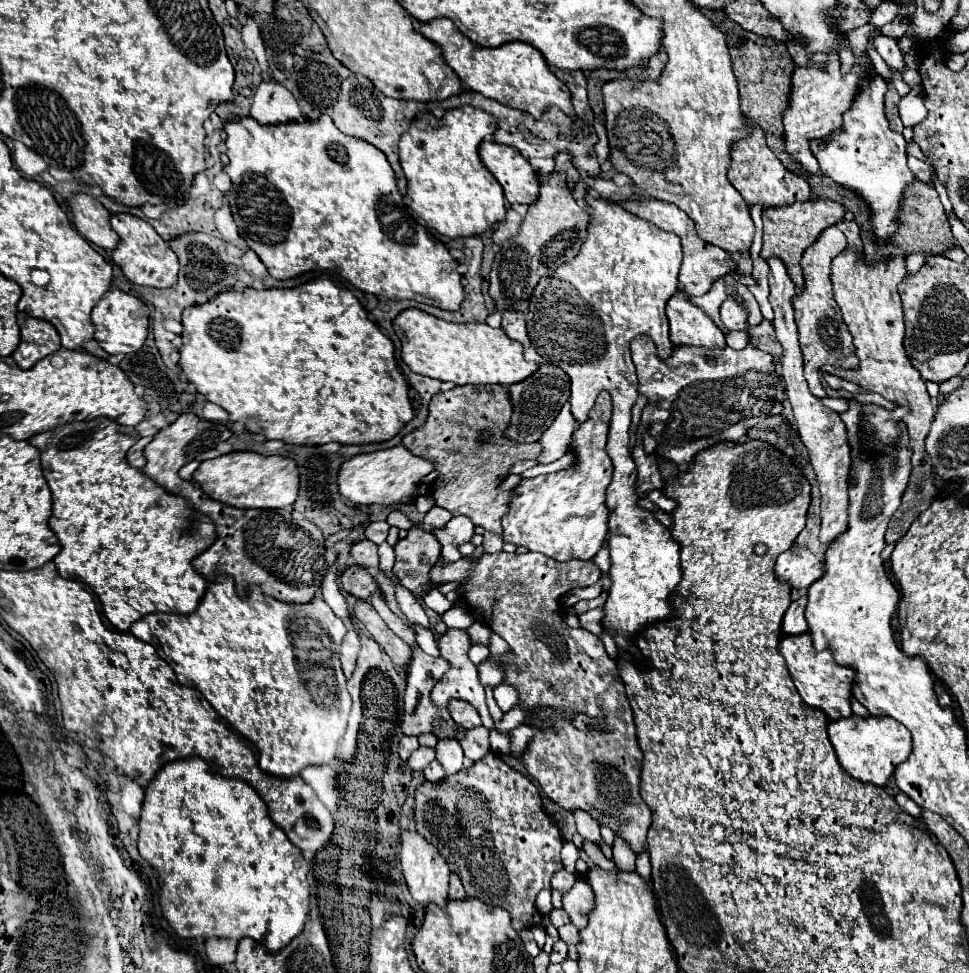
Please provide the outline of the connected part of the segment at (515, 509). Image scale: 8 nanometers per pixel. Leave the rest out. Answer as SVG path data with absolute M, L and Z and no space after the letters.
M601 392L595 406L589 412L589 418L573 432L571 448L573 448L573 452L577 452L577 464L569 470L561 470L555 474L523 480L515 488L515 492L519 496L513 498L511 508L509 508L507 516L503 518L503 540L505 542L511 542L515 546L525 546L531 552L545 554L545 556L559 560L559 562L567 562L573 558L591 560L599 552L599 548L607 540L609 510L605 506L605 490L613 480L613 462L605 450L609 420L611 420L611 396L607 392Z

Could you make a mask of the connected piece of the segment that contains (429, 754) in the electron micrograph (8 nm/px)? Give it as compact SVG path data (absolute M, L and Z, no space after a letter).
M417 748L409 756L407 764L411 766L411 770L425 770L429 766L429 762L433 762L433 760L435 760L435 750L433 748Z

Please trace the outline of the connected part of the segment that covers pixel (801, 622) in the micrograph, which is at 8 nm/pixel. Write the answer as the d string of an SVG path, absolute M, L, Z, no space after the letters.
M801 596L799 600L791 602L789 610L783 616L783 632L785 634L805 634L809 632L807 620L805 620L805 604L807 604L807 596Z

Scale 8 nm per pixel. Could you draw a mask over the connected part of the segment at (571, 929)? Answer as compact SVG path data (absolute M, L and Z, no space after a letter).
M571 922L559 928L559 936L561 936L567 944L577 944L577 942L579 942L579 930L577 930Z

